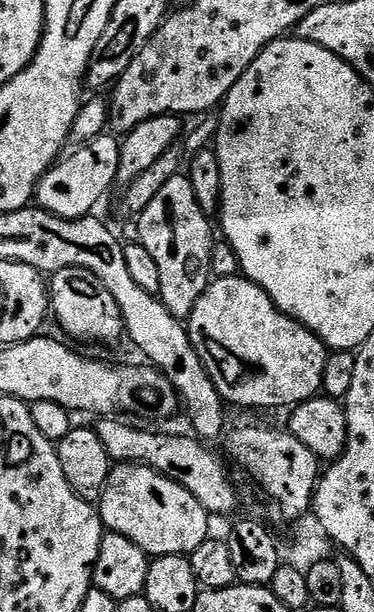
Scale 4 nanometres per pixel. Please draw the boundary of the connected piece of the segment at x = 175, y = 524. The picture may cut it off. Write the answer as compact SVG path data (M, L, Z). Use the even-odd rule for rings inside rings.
M114 464L110 468L105 490L101 492L99 510L104 528L108 532L131 539L131 543L135 543L143 552L148 553L150 558L191 554L195 547L199 547L210 536L211 515L201 506L199 499L195 499L195 495L191 495L191 491L187 491L179 483L156 473L154 469L148 469L145 465Z

